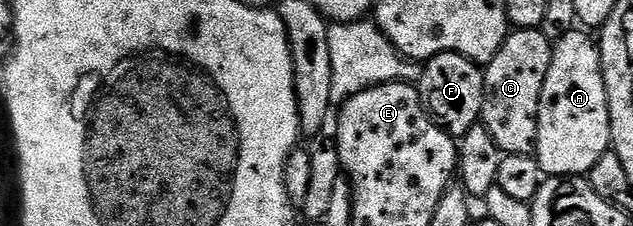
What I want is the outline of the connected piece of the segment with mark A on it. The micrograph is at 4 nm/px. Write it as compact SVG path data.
M571 31L557 38L548 79L540 95L536 156L546 177L581 177L611 148L608 95L599 46L586 33Z

